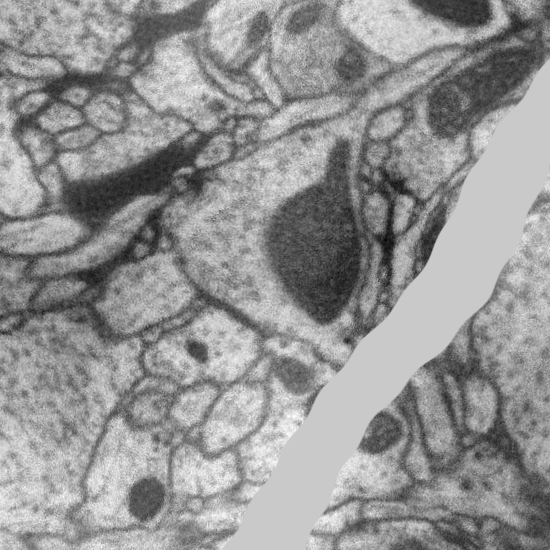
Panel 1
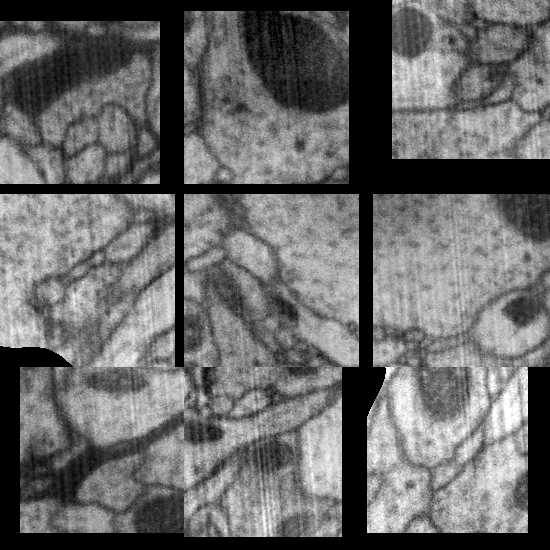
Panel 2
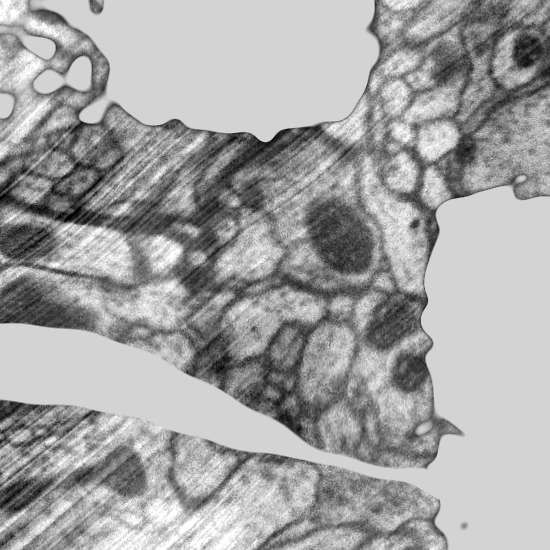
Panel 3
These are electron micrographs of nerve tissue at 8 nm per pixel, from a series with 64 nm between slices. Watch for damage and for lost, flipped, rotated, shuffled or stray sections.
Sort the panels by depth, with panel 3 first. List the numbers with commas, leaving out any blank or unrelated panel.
3, 1, 2

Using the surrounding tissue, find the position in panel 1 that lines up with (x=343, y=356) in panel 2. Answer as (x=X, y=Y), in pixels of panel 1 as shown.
(x=393, y=259)

